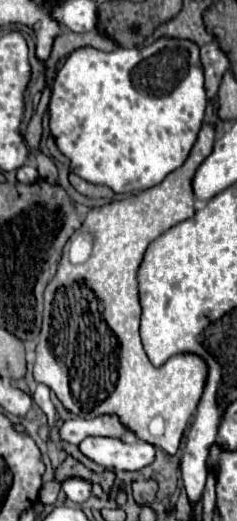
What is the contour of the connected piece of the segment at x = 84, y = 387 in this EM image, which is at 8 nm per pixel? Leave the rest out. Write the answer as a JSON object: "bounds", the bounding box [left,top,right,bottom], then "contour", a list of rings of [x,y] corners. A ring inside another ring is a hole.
{"bounds":[34,125,214,455],"contour":[[[202,125],[198,139],[184,161],[182,167],[172,171],[160,185],[150,187],[138,195],[132,195],[122,201],[108,203],[104,207],[90,209],[82,231],[90,231],[94,235],[94,249],[86,263],[74,265],[70,261],[60,261],[58,271],[54,279],[44,289],[44,317],[42,317],[42,331],[36,343],[36,361],[34,361],[34,379],[38,383],[48,385],[58,401],[64,405],[66,411],[78,415],[78,417],[98,417],[98,415],[118,415],[120,423],[126,431],[136,435],[138,439],[162,449],[168,455],[174,455],[178,451],[182,433],[188,425],[190,415],[197,411],[200,395],[202,395],[206,378],[206,363],[198,359],[197,354],[175,355],[168,358],[160,369],[156,369],[144,349],[142,349],[141,337],[138,335],[140,325],[140,303],[138,303],[139,288],[136,281],[136,271],[143,261],[144,251],[149,243],[154,241],[160,233],[168,231],[176,223],[184,219],[192,218],[194,213],[194,193],[192,193],[192,177],[198,165],[210,155],[214,145],[214,127]],[[88,293],[94,295],[94,303],[88,303]],[[160,417],[162,419],[162,433],[152,433],[150,423]]]}

